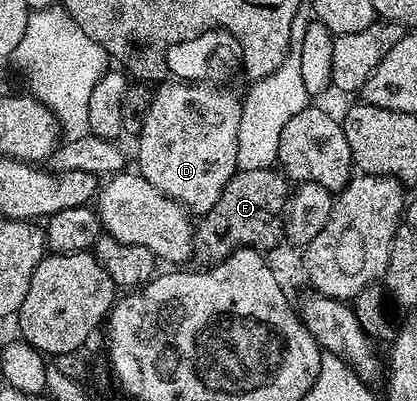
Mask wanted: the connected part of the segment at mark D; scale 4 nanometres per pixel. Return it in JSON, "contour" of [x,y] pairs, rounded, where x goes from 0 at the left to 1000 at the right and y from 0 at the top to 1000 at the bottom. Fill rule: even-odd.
{"contour":[[[396,202],[367,227],[362,272],[353,272],[348,309],[329,357],[333,431],[398,491],[434,509],[453,531],[480,541],[494,536],[525,501],[544,451],[568,424],[568,344],[578,247],[520,212],[494,214],[494,227],[472,237],[472,267],[463,267],[463,217],[453,202]]]}

